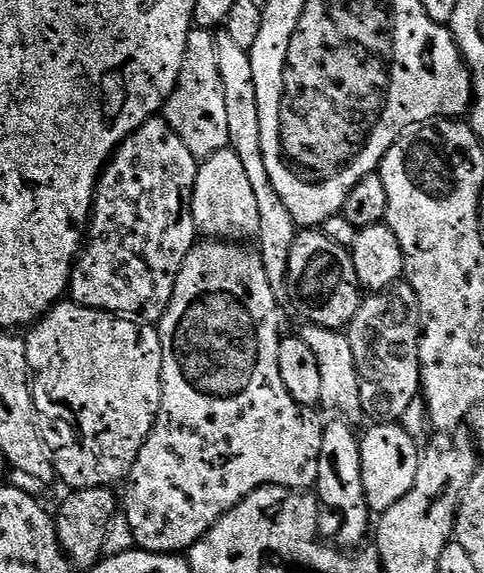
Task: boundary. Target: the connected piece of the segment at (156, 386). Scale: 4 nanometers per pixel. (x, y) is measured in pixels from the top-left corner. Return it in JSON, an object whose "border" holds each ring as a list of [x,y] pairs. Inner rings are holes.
{"border":[[[59,301],[46,312],[44,318],[33,324],[32,330],[25,336],[26,365],[29,378],[32,380],[32,398],[34,410],[39,416],[51,419],[58,427],[74,434],[74,448],[71,451],[62,451],[54,459],[54,467],[58,475],[67,483],[70,489],[88,487],[107,487],[114,482],[125,480],[129,469],[136,461],[140,449],[145,445],[154,427],[154,418],[158,415],[158,407],[162,404],[162,350],[160,337],[153,326],[134,323],[131,319],[119,319],[117,315],[110,315],[107,311],[97,311],[82,307],[73,301]]]}

